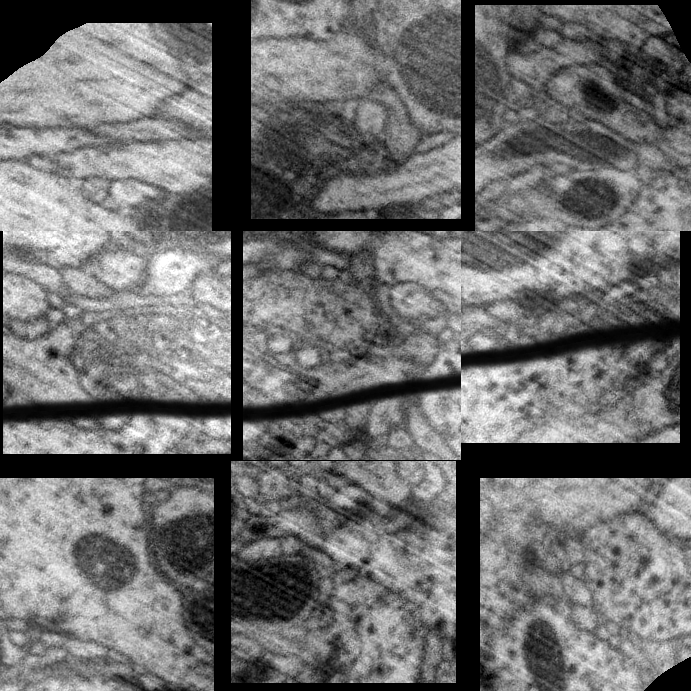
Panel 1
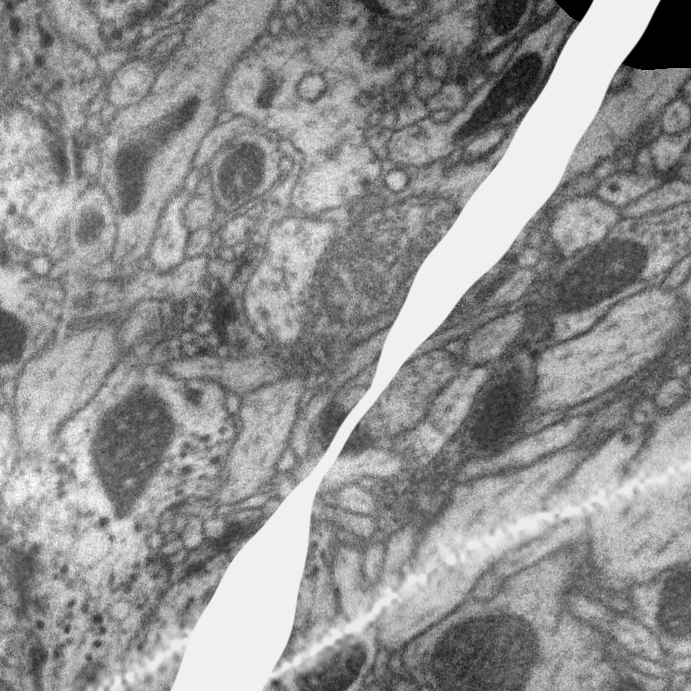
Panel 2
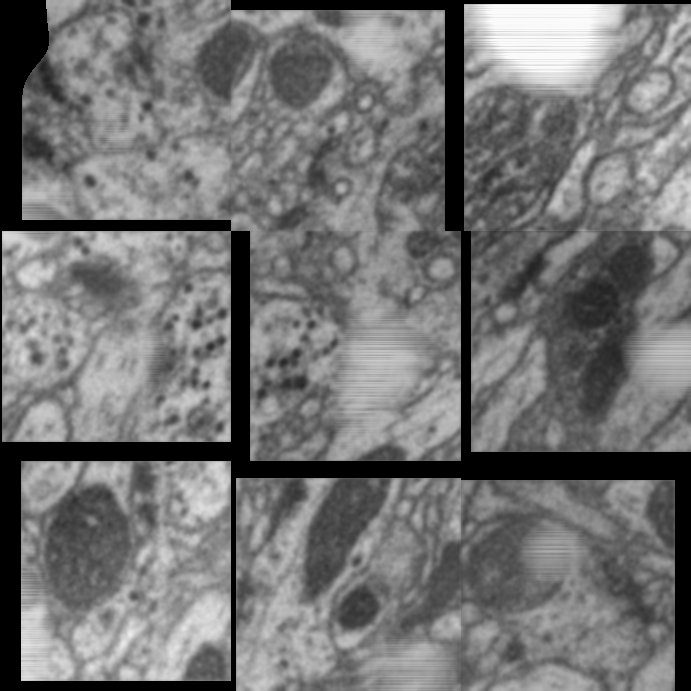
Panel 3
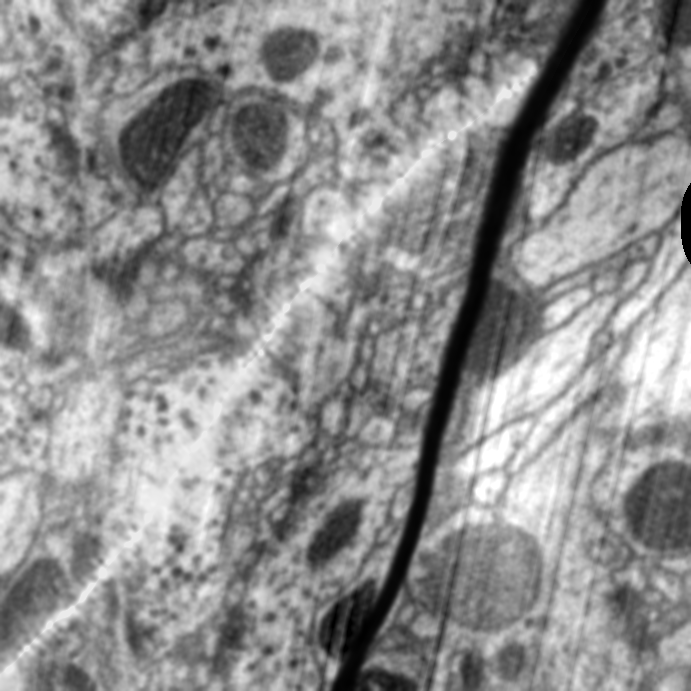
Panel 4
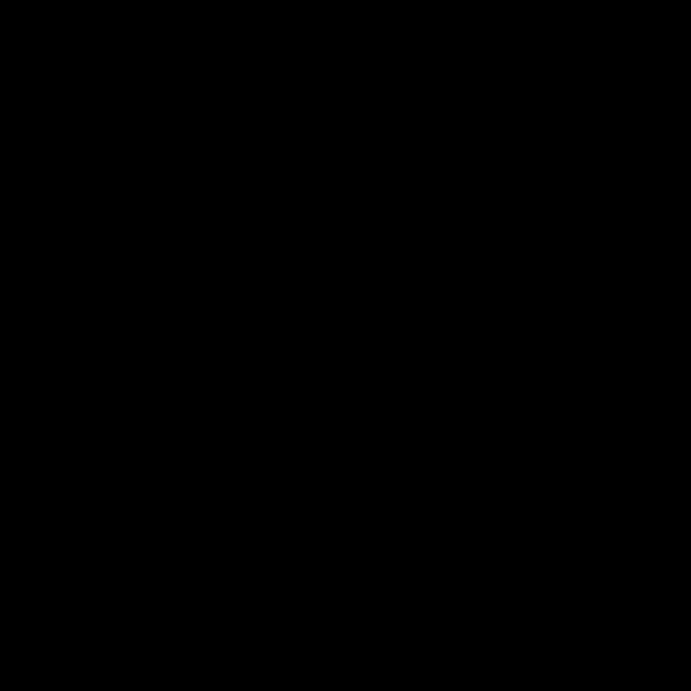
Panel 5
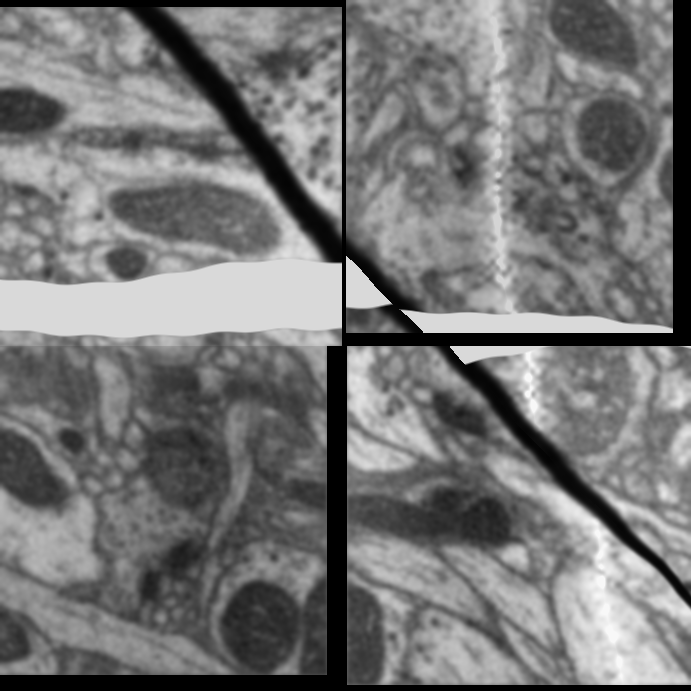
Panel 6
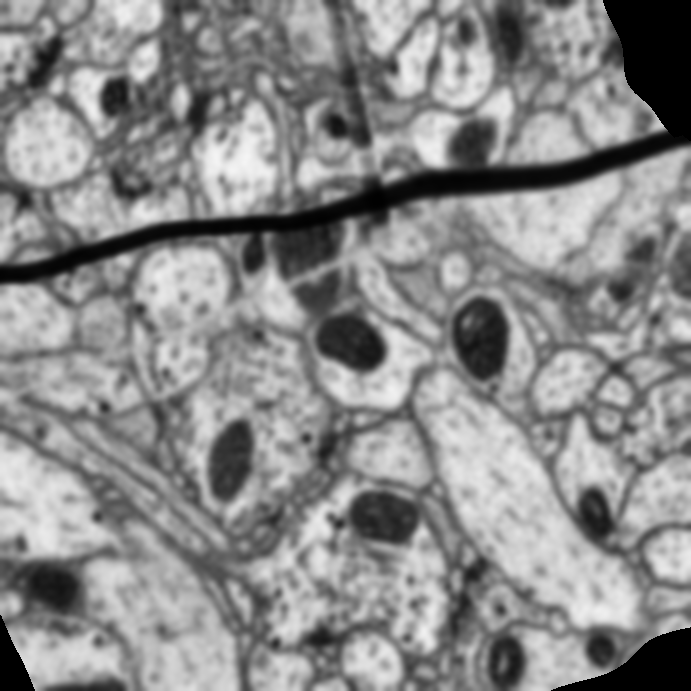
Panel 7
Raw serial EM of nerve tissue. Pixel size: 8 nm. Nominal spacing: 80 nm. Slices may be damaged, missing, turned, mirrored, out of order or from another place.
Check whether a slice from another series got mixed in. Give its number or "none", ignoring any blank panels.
7

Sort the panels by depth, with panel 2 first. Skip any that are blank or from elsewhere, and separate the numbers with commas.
2, 4, 1, 3, 6

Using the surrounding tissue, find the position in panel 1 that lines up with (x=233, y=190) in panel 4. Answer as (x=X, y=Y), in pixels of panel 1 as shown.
(x=265, y=494)

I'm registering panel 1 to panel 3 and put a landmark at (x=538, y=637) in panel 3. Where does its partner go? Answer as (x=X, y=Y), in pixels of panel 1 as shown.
(x=484, y=18)

